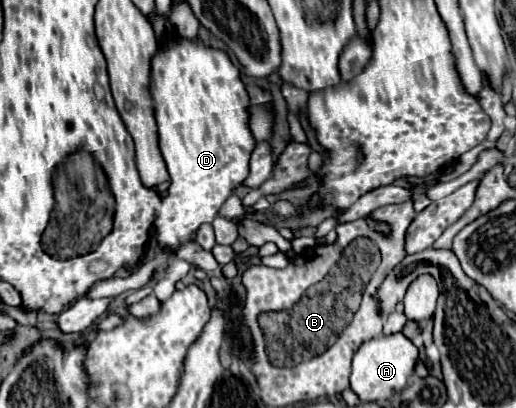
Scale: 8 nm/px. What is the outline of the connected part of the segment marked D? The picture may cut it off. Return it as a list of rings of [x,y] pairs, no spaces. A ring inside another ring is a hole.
[[[181,37],[169,45],[161,45],[153,57],[151,93],[159,125],[159,147],[171,175],[169,195],[163,197],[163,205],[155,217],[155,227],[159,231],[159,245],[177,249],[187,239],[195,239],[195,231],[201,223],[211,223],[217,217],[219,207],[231,195],[233,187],[239,187],[249,175],[249,155],[255,147],[255,139],[247,123],[249,95],[241,83],[239,69],[223,51],[205,47],[201,41],[187,41]]]

